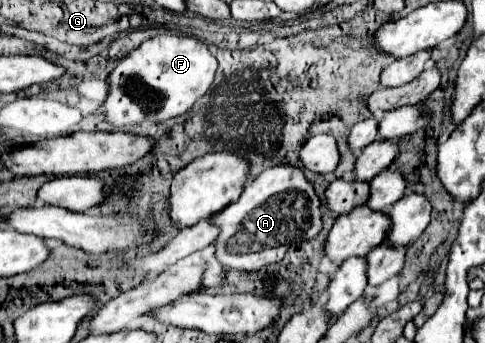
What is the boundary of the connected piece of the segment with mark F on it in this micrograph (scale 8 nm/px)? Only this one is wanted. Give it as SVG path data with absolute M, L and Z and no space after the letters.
M160 35L144 41L140 47L130 51L120 63L108 73L108 97L104 101L104 119L114 129L140 125L140 123L162 123L172 117L184 115L212 85L218 61L210 53L208 45L194 37L178 37L178 35Z

